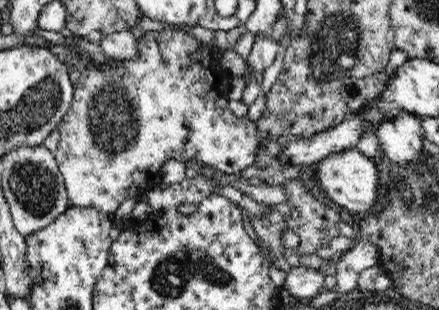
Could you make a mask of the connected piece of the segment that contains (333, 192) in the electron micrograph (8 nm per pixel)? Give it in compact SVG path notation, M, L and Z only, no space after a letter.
M348 149L333 154L317 163L318 174L312 179L322 188L322 192L328 194L330 201L336 206L354 210L354 212L366 212L372 206L376 206L378 190L383 190L382 180L384 174L380 172L382 164L370 156L366 156L358 149Z

